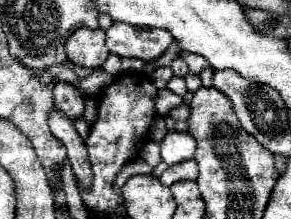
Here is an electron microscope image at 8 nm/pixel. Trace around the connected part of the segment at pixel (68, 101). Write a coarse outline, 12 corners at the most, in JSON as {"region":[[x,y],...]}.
{"region":[[55,82],[55,110],[83,118],[85,100],[69,82]]}

